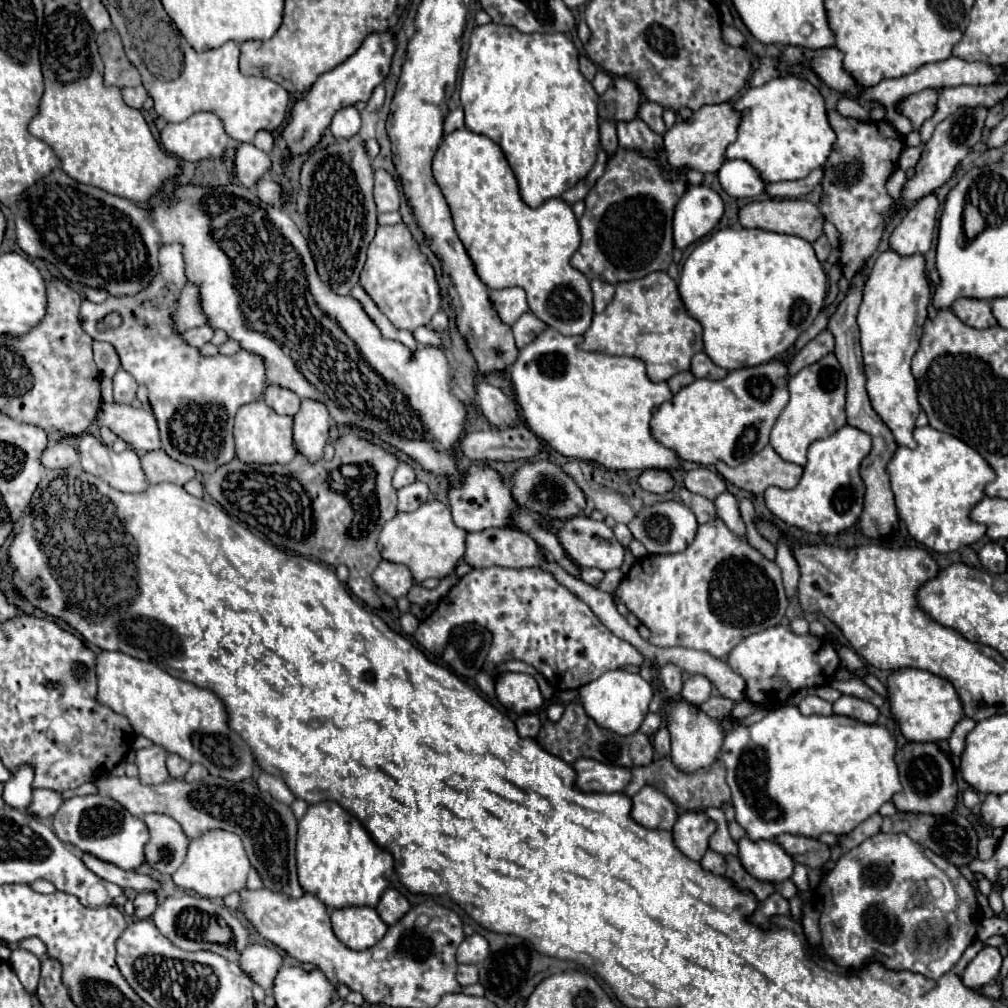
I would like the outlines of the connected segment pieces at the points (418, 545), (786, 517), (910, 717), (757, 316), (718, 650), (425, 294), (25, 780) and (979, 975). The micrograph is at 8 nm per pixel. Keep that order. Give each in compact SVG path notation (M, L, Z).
M433 500L419 506L415 512L397 512L395 518L383 524L379 534L379 546L383 548L381 554L389 562L405 564L415 582L423 582L427 578L445 578L453 574L457 562L463 558L465 552L465 536L467 532L451 520L451 512L445 504Z
M845 424L829 438L815 440L809 446L807 454L809 462L803 468L801 482L791 490L783 490L777 486L767 488L765 490L767 508L783 522L813 534L845 532L859 520L863 512L865 484L861 480L859 466L867 452L871 452L871 436L849 424Z
M897 670L889 676L891 712L899 720L901 732L911 742L941 742L947 740L961 720L963 704L949 680L943 680L925 670Z
M725 228L713 232L689 254L681 270L679 294L687 312L703 326L707 356L725 370L737 370L741 366L765 364L795 344L795 340L811 326L825 302L827 278L813 246L799 236L777 234L761 228Z
M723 520L701 524L695 540L681 554L639 558L629 570L629 574L623 578L615 594L651 630L651 644L659 648L681 646L705 650L717 658L727 658L727 654L743 638L781 624L787 610L787 598L779 566L763 558L745 540L733 536L723 524Z
M403 222L377 228L377 234L367 250L367 262L361 272L361 286L399 330L413 332L419 326L427 326L431 316L441 308L435 270L419 252L417 242L411 238Z
M23 764L15 772L11 772L11 778L3 784L5 804L27 812L33 800L33 778L35 770L31 768L31 764Z
M985 946L965 968L961 980L967 988L981 988L993 982L1001 968L1001 954L993 946Z

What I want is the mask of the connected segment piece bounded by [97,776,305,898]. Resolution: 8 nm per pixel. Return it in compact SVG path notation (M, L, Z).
M207 776L201 782L189 784L185 780L167 780L157 786L145 786L139 778L101 778L99 792L111 796L125 806L133 816L151 812L167 814L177 820L187 838L199 838L207 830L227 830L241 838L251 866L257 870L263 886L271 892L283 892L287 898L305 894L297 882L295 868L295 834L297 818L291 806L277 802L269 792L261 792L255 782L229 782L217 776Z

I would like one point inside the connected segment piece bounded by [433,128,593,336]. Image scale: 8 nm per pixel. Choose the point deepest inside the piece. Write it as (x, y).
(513, 245)

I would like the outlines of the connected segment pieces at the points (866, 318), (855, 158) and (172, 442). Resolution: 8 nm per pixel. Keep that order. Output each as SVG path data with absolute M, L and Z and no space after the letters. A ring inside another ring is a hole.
M895 250L881 252L865 282L857 324L861 328L861 348L871 404L893 432L897 444L907 448L917 448L913 430L921 406L917 402L917 384L911 374L911 358L919 350L919 336L927 320L929 304L931 288L925 276L923 254L901 256Z
M829 112L829 124L837 134L837 142L825 166L821 212L839 230L841 270L847 280L859 272L879 246L885 224L891 220L893 198L885 190L889 174L895 170L903 150L903 136L887 122L859 122L839 112Z
M161 244L159 272L151 284L135 296L111 296L103 304L83 300L81 326L93 340L109 342L119 354L121 368L147 386L151 410L161 432L161 448L173 460L189 464L201 474L211 474L235 456L233 418L239 406L261 398L265 390L265 368L263 358L251 352L239 350L233 356L203 356L199 348L183 338L179 328L175 328L173 314L185 284L183 246ZM107 312L119 312L123 324L99 332L95 324Z

